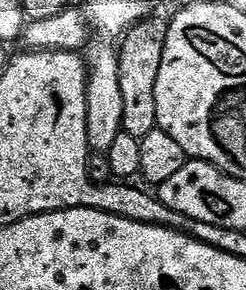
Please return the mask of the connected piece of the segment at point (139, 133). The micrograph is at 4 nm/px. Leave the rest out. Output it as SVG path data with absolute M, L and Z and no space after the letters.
M149 17L135 23L123 36L118 47L120 52L120 80L122 81L123 134L139 140L144 139L146 133L157 130L158 105L154 102L154 88L158 85L158 69L162 69L162 49L166 49L166 33L168 32L169 20L167 18L156 18Z

